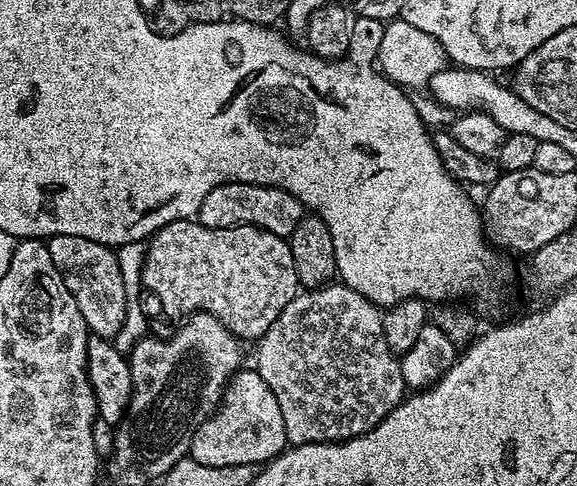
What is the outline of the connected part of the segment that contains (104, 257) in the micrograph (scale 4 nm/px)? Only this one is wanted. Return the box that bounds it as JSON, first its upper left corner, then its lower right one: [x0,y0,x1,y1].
[47,234,127,339]

